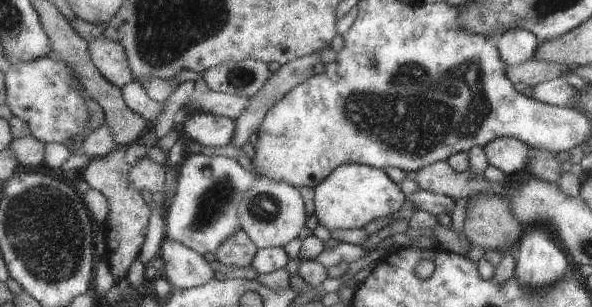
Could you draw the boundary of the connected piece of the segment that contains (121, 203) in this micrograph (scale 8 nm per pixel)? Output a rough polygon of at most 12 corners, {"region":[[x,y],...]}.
{"region":[[147,145],[119,146],[80,174],[109,198],[116,283],[138,260],[152,206],[130,178]]}

